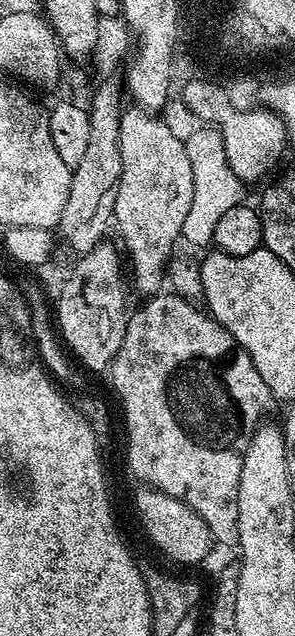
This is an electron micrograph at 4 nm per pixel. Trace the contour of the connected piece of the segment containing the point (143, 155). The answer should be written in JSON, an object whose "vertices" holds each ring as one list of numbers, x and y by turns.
{"vertices":[[135,106,129,107,127,110,125,110,123,112,123,114,120,115,120,149,122,150,122,174,120,175,120,181,118,182,118,186,116,187,116,198,112,202,112,216,114,217,114,228,117,228,117,230,120,231,120,236,122,239,124,239,124,248,125,249,123,248,123,251,126,253,126,256,127,256,126,251,128,251,128,256,130,259,132,259,132,280,131,280,131,276,130,276,130,284,131,284,131,287,133,284,133,286,136,287,137,290,141,292,141,294,142,294,141,297,144,297,144,298,157,295,157,293,159,293,161,291,161,289,163,289,165,287,166,273,168,270,168,266,174,256,174,253,172,253,172,250,175,248,176,243,178,243,178,244,181,243,182,239,181,239,180,231,182,230,182,224,184,223,184,221,186,219,186,214,188,214,190,212,190,206,193,203,193,193,194,193,194,175,193,175,193,171,190,168,189,155,186,154,186,146,184,145,184,140,181,139,180,136,179,136,179,138,176,137,175,134,172,133,171,126,168,125,166,121,159,120,159,118,156,116,159,116,159,115,153,114,151,111,148,111,148,110,145,110,142,108,138,108]]}

